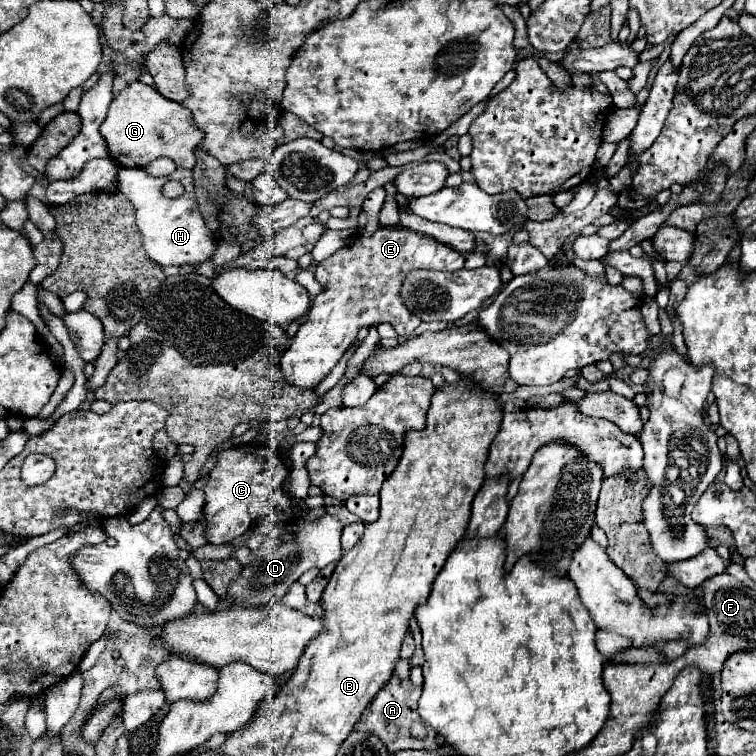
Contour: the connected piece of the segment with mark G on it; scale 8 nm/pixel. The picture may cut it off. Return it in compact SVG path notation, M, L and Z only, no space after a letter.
M140 81L130 83L118 97L112 99L108 115L100 125L100 135L108 145L110 159L120 167L146 167L154 159L168 157L184 169L190 169L190 161L194 161L194 147L198 147L204 137L182 103L162 97L154 87Z

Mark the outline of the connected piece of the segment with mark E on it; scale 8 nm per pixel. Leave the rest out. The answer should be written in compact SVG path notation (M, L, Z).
M382 227L368 237L356 235L348 247L338 249L332 257L316 265L314 275L316 275L316 281L322 285L322 293L314 297L312 307L304 323L300 325L298 333L294 335L292 345L288 347L288 351L284 351L280 359L280 367L286 381L296 387L316 387L330 373L330 369L340 361L340 355L348 349L348 345L354 343L362 327L390 323L396 329L398 337L408 337L422 321L418 319L418 315L410 313L410 309L404 305L402 295L400 295L402 281L408 277L408 273L416 269L438 269L438 271L458 273L460 269L464 269L464 261L466 261L464 253L436 241L434 237L426 237L422 233L416 233L404 227Z

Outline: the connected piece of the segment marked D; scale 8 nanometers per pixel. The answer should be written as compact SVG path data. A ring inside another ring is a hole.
M328 513L300 529L294 537L294 541L288 543L276 543L274 539L268 539L258 551L254 551L254 561L244 567L242 575L232 583L228 589L228 603L238 603L242 607L260 607L268 603L278 603L286 589L308 569L312 567L326 567L328 563L336 563L342 557L340 549L340 533L342 533L342 523L330 517Z

